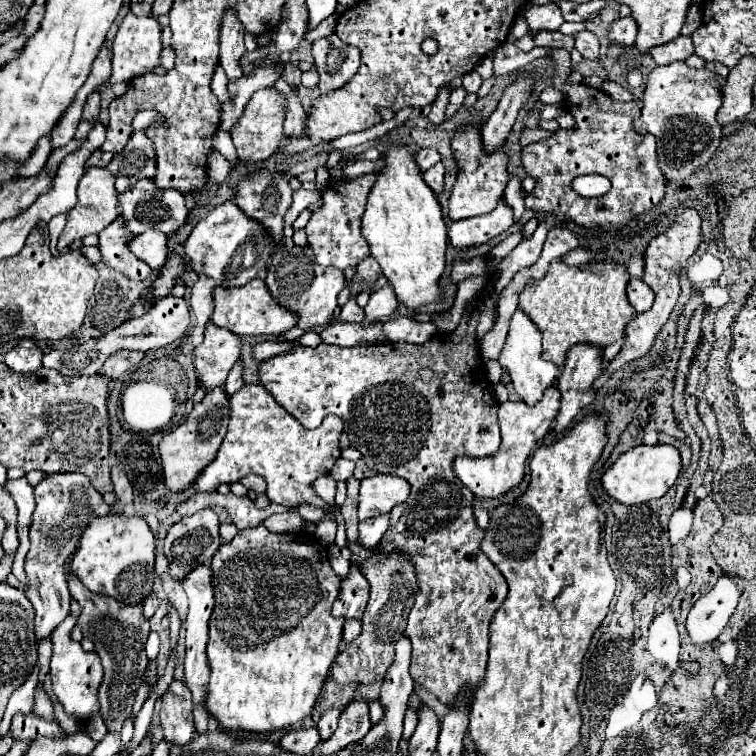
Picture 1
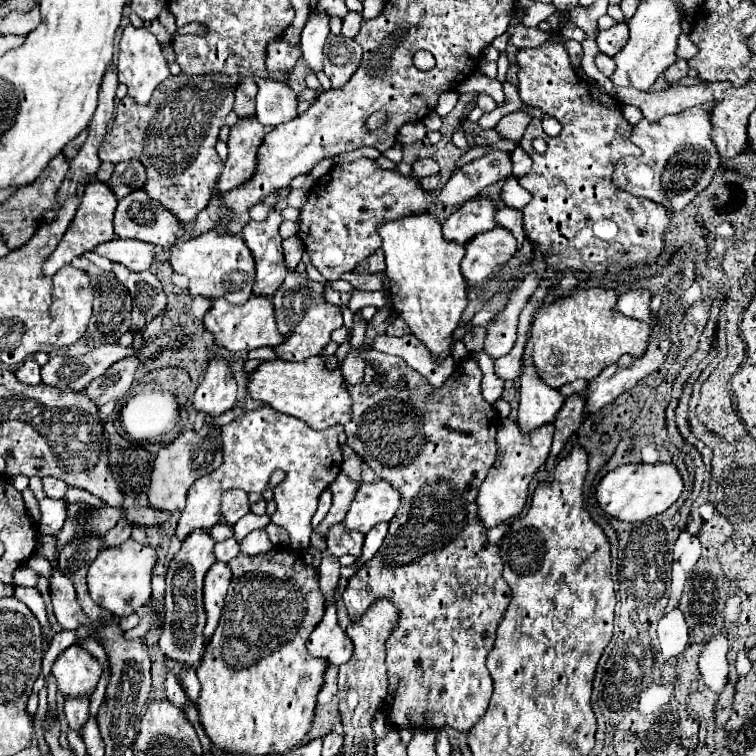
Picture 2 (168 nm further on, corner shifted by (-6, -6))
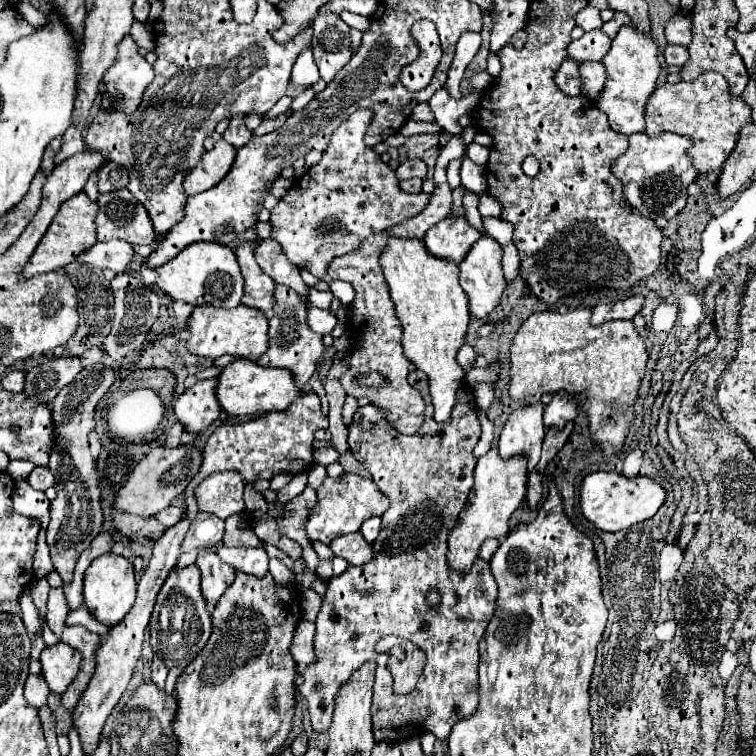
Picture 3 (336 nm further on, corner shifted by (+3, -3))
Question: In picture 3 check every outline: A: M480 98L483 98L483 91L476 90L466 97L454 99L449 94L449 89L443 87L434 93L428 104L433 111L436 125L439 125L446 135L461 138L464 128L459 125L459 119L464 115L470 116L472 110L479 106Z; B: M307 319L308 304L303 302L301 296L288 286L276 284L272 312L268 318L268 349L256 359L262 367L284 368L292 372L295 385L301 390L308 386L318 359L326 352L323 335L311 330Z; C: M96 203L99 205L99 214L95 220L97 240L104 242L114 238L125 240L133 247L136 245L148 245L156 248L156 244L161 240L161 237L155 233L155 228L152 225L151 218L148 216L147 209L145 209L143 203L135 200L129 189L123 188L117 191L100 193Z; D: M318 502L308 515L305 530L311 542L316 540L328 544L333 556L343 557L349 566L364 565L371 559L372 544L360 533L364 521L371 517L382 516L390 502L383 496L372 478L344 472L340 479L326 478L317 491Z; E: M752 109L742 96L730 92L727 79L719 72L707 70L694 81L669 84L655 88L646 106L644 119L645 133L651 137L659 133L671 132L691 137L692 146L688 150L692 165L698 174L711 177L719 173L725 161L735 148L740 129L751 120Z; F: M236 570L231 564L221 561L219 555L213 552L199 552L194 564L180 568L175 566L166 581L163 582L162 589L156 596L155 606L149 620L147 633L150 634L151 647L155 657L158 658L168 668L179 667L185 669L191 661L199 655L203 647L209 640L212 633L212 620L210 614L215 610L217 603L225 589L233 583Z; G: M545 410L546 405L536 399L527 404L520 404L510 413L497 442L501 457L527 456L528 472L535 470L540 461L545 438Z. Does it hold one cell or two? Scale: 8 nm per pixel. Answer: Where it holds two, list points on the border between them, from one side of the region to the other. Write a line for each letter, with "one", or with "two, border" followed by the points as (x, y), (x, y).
A: one
B: one
C: one
D: two, border (359, 531), (355, 530), (337, 535), (328, 544)
E: one
F: two, border (194, 563), (200, 574), (200, 590), (209, 614)
G: one

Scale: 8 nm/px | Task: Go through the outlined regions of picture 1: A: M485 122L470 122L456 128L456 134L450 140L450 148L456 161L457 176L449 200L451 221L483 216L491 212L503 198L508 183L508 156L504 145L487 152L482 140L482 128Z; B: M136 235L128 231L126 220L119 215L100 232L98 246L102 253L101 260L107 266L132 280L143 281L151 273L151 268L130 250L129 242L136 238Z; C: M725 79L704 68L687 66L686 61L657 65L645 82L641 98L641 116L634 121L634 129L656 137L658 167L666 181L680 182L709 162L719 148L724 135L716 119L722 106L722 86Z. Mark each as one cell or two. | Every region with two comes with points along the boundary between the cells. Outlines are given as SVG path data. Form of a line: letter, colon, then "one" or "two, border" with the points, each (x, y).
A: one
B: one
C: one

